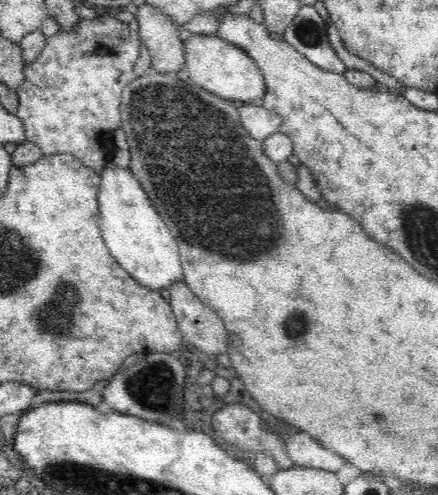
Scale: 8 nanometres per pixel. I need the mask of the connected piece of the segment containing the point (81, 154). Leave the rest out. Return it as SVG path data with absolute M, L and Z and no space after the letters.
M98 16L90 22L90 30L100 36L106 44L80 44L80 22L74 32L62 32L47 36L47 42L40 58L32 64L24 64L24 82L16 90L18 93L18 112L22 121L26 140L38 144L42 154L71 154L84 166L98 173L106 162L112 160L117 151L112 142L113 133L121 127L120 97L124 87L137 76L134 65L140 56L140 44L134 44L141 38L139 30L132 30L112 16Z

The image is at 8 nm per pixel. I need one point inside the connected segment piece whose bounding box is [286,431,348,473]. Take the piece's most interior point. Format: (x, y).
(305, 451)

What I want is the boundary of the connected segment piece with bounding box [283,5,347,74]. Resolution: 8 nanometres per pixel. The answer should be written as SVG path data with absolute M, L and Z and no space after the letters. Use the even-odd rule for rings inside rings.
M315 5L301 6L283 37L292 48L321 69L338 74L347 69L329 41L327 25Z

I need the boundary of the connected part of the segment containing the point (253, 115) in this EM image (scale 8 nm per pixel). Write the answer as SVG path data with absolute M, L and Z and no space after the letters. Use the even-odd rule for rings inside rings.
M245 104L238 108L238 113L244 129L259 141L264 141L268 136L278 133L283 124L280 115L263 106Z

